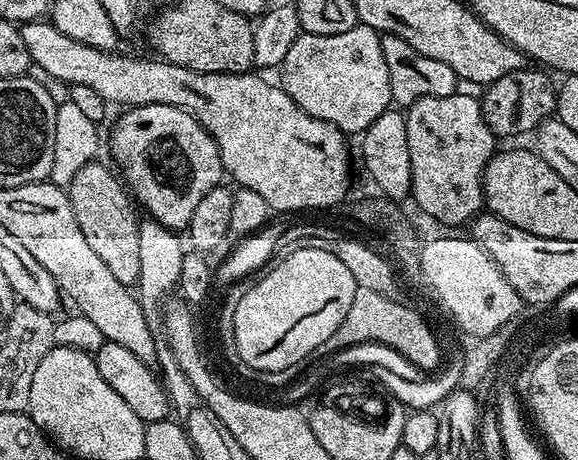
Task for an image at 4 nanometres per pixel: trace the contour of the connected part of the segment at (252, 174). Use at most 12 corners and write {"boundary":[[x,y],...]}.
{"boundary":[[19,30],[109,106],[186,110],[269,210],[348,193],[345,134],[255,72],[199,73]]}

